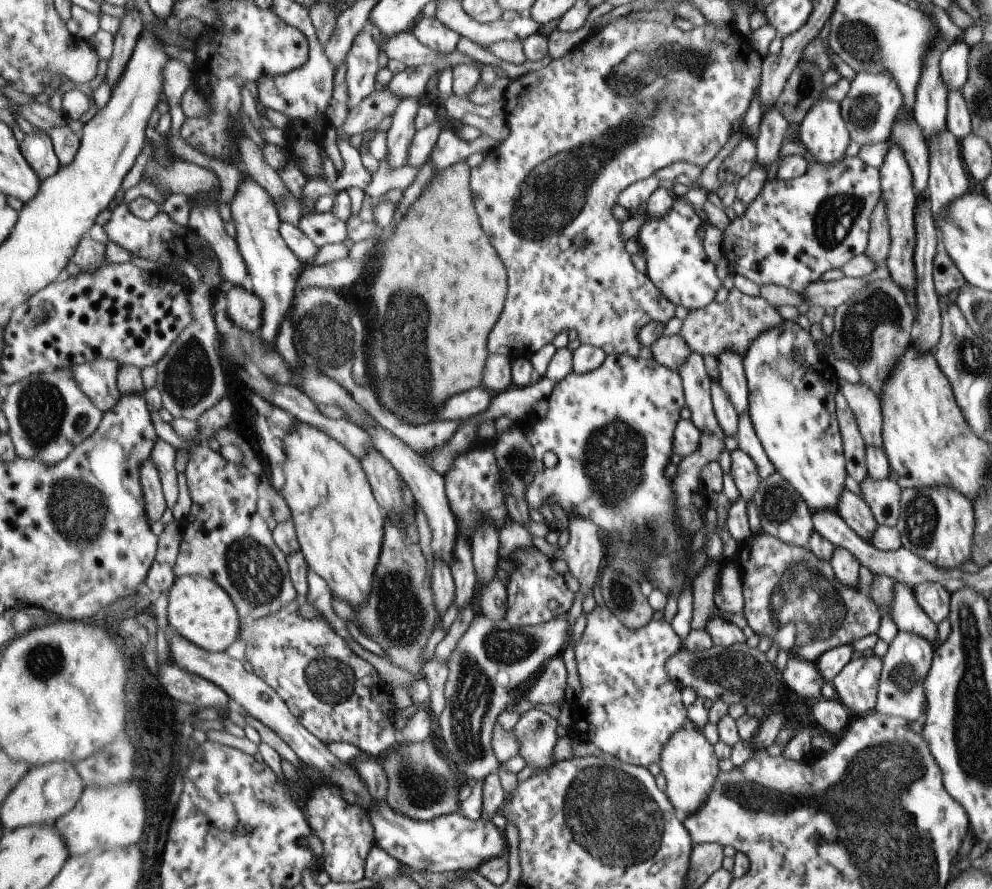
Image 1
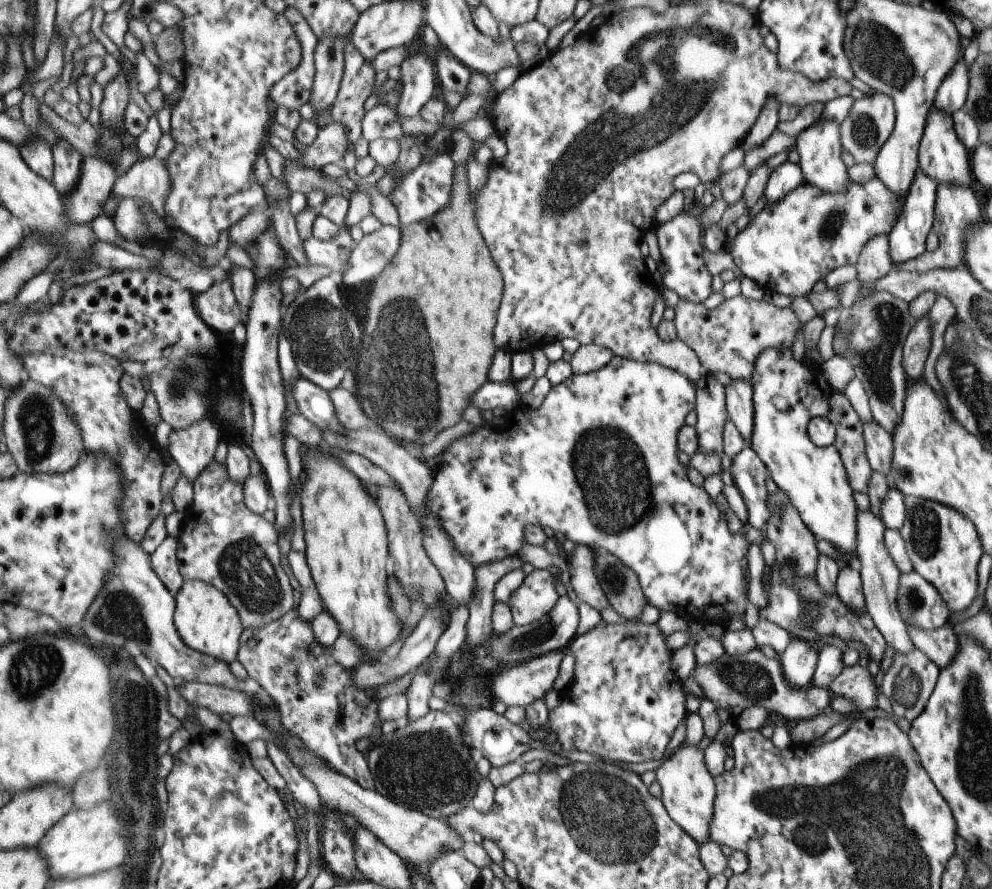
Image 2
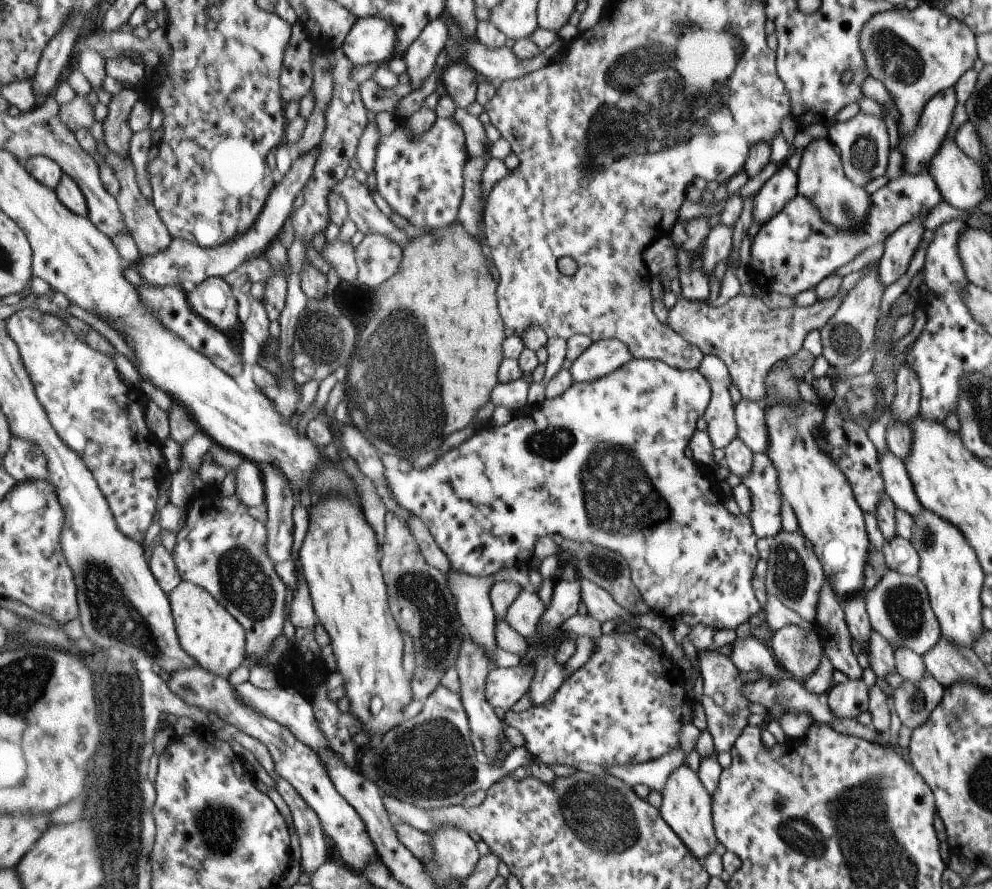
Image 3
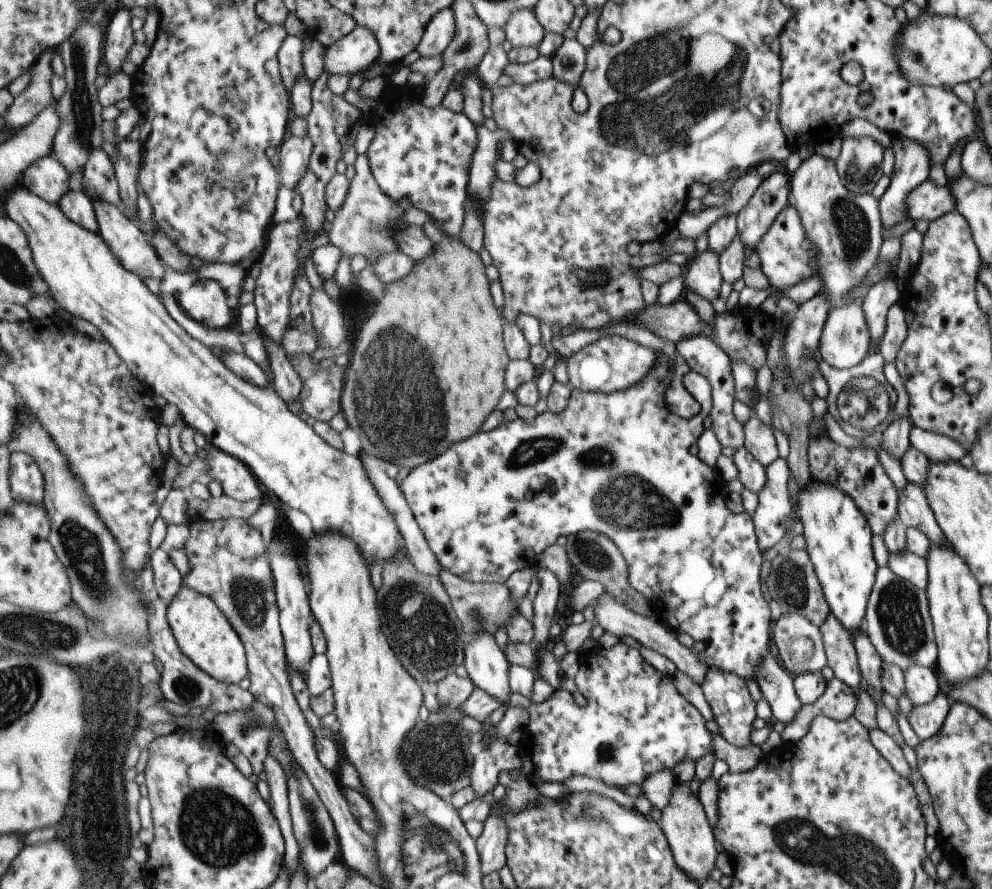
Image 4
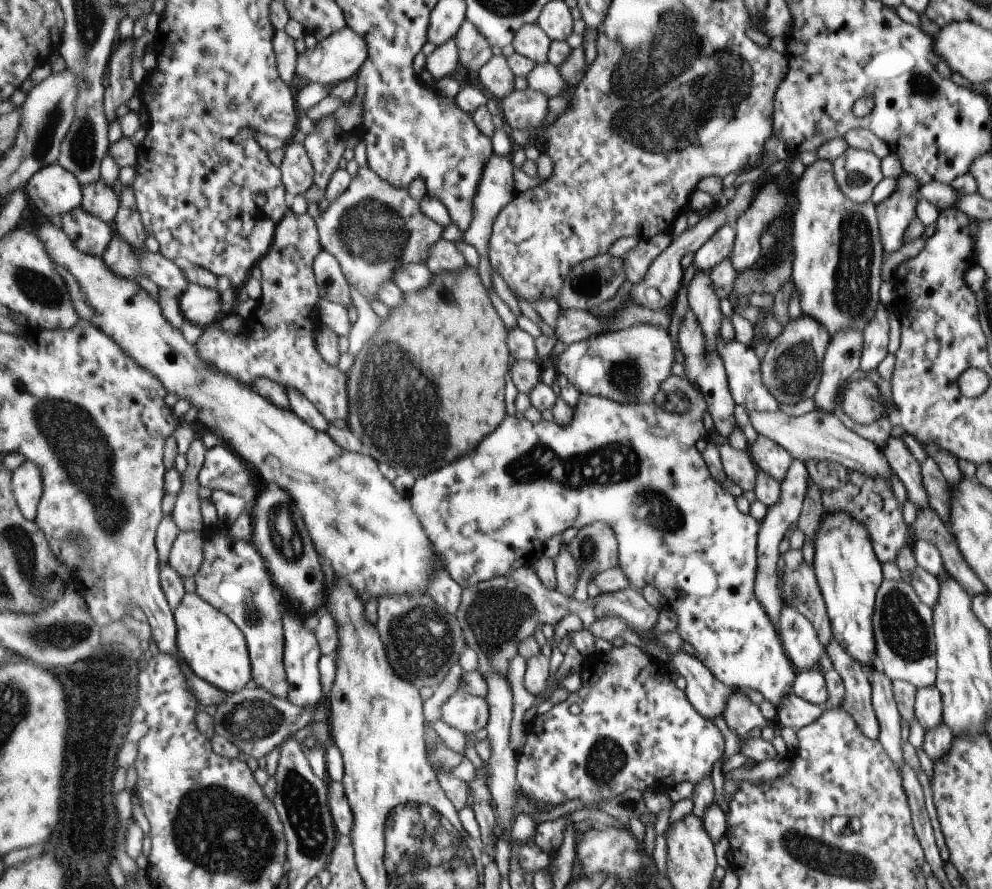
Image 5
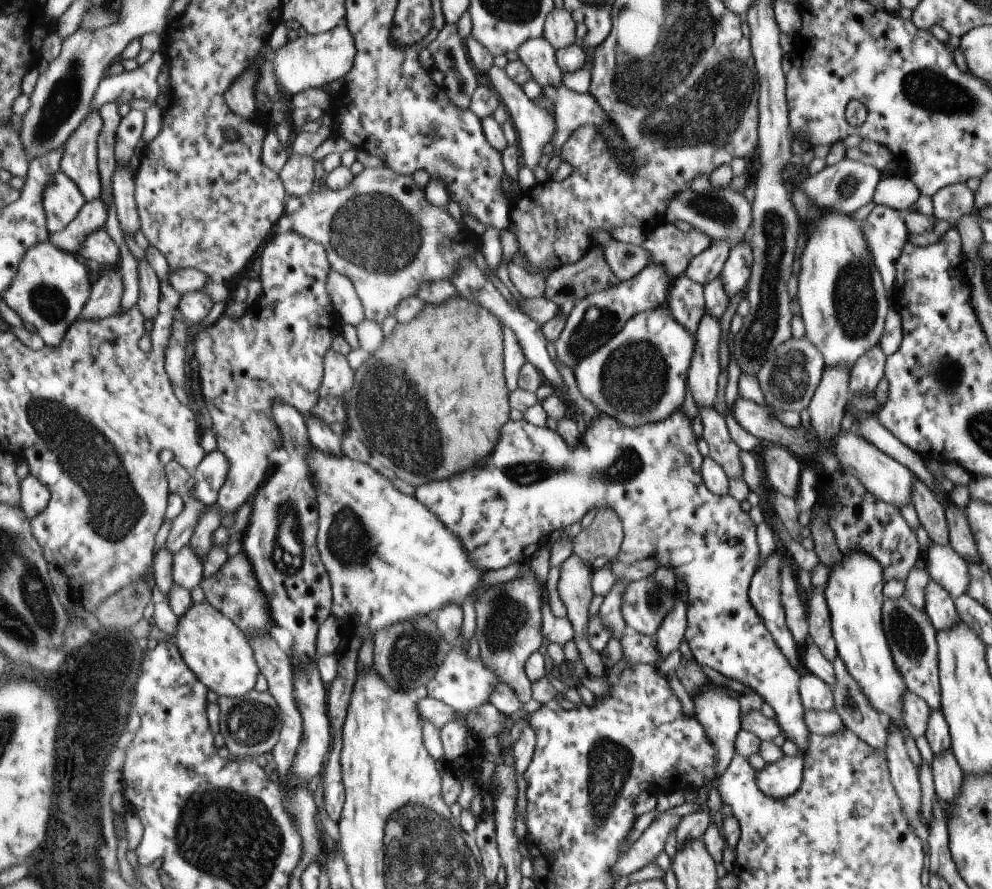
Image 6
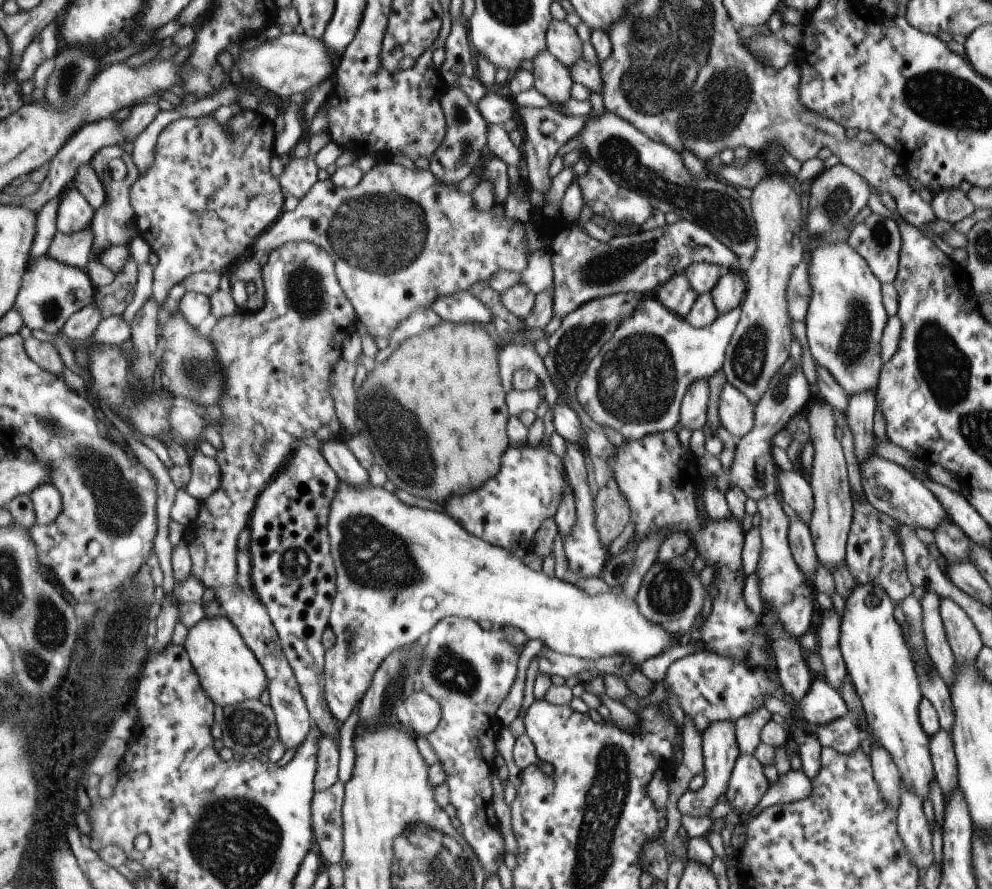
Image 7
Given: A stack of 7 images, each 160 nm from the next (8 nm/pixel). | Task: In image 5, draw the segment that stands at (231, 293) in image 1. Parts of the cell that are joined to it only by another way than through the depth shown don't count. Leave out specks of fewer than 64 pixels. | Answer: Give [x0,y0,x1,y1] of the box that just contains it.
[179,283,223,328]

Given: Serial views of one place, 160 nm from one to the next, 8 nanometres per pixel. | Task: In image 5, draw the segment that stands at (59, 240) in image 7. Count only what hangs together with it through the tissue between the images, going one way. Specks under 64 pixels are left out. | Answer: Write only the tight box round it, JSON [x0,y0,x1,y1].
[82,179,120,222]

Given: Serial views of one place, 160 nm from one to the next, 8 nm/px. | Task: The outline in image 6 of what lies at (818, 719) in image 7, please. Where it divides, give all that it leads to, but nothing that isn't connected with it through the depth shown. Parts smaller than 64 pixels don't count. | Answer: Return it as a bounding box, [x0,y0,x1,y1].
[798,671,833,711]

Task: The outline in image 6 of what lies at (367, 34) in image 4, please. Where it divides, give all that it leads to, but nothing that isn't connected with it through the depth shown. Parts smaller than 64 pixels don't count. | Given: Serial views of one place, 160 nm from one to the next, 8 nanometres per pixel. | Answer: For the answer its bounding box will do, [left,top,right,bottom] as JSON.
[271,24,357,96]

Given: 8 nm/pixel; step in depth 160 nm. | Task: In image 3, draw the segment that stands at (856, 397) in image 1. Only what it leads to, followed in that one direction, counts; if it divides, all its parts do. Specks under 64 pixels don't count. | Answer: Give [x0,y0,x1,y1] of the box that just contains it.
[877,449,923,516]

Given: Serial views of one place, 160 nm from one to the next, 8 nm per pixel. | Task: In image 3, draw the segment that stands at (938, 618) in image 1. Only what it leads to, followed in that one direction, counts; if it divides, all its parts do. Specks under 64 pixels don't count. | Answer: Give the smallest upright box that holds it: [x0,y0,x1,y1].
[864,570,941,656]

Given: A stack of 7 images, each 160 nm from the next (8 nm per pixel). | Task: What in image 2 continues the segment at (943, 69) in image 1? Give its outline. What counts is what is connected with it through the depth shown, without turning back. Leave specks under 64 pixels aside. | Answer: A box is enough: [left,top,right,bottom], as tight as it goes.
[932,56,968,116]

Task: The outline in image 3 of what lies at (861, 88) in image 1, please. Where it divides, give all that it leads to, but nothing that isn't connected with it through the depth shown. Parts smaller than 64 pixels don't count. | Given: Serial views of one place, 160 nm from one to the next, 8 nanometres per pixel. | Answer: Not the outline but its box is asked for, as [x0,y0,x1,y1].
[827,111,890,188]

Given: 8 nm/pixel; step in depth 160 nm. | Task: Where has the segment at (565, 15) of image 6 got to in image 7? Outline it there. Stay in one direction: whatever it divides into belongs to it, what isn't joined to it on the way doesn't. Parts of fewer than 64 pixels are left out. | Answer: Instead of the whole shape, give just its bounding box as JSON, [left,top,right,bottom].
[547,18,583,68]

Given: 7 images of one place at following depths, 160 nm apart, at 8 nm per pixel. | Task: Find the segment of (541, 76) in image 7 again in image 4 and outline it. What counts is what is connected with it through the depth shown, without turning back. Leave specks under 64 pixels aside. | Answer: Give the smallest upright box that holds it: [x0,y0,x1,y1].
[503,9,546,47]

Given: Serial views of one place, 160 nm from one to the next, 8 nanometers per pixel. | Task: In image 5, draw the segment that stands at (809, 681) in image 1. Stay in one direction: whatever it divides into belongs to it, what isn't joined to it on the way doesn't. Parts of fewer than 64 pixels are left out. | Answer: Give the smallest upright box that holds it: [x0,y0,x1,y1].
[776,606,826,671]

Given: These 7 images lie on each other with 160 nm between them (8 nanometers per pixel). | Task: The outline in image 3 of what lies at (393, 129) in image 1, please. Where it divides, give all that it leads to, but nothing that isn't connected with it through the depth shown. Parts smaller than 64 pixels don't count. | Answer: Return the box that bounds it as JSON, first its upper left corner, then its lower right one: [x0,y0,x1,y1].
[403,18,451,90]

